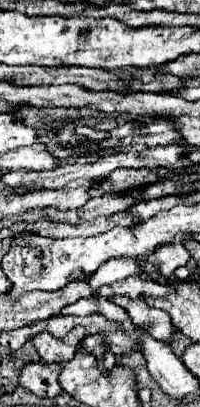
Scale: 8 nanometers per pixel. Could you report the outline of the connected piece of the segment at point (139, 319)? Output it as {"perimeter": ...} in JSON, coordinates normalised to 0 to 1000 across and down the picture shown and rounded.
{"perimeter":[[[570,727],[570,742],[650,771],[670,796],[720,806],[780,835],[820,835],[830,840],[860,826],[900,821],[900,811],[860,796],[850,776],[820,762],[740,752],[730,737],[650,737],[630,727]]]}

